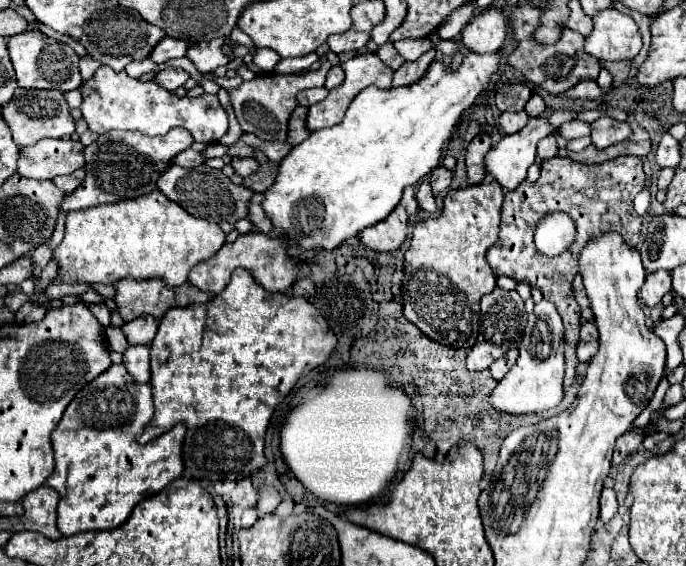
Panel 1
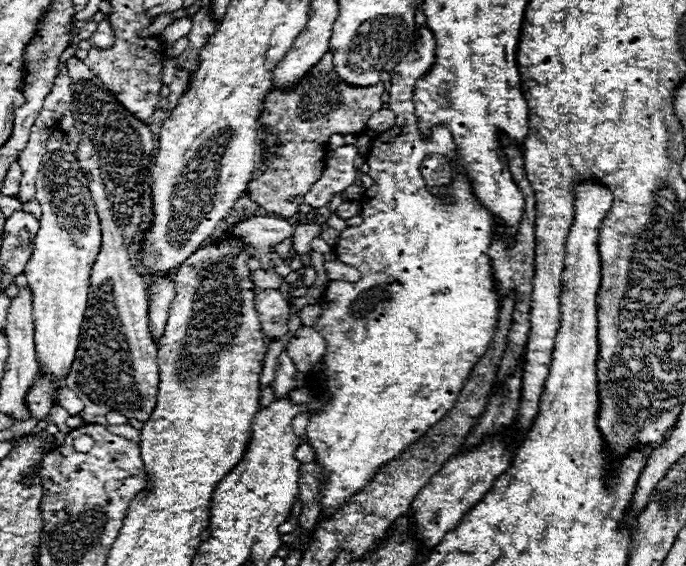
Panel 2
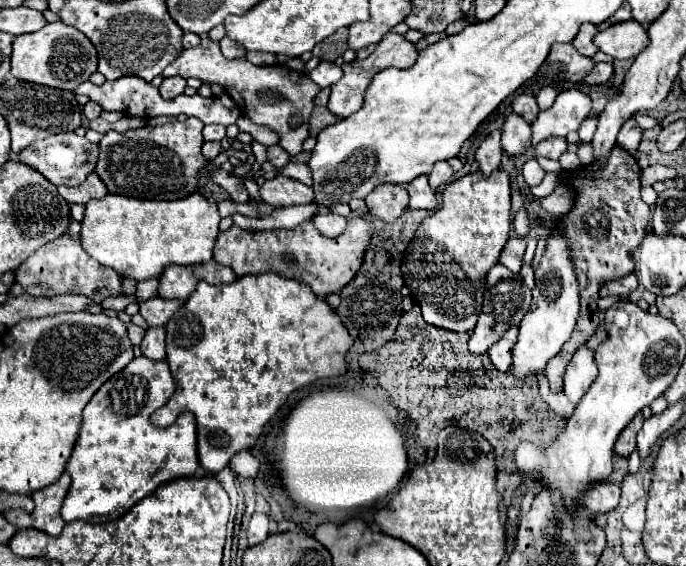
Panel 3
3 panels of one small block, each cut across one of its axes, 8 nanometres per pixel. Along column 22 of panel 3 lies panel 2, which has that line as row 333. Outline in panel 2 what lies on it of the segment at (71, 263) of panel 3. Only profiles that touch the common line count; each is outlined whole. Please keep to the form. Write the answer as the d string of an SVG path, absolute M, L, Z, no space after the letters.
M262 290L256 294L256 312L260 312L260 326L268 342L276 342L288 334L290 306L278 290Z

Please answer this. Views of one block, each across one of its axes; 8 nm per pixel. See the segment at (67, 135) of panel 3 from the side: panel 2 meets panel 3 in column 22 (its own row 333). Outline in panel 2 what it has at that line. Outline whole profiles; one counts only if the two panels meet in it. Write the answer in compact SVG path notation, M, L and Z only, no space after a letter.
M154 276L148 280L148 330L152 332L152 340L158 340L164 334L170 302L174 296L176 292L172 276Z

